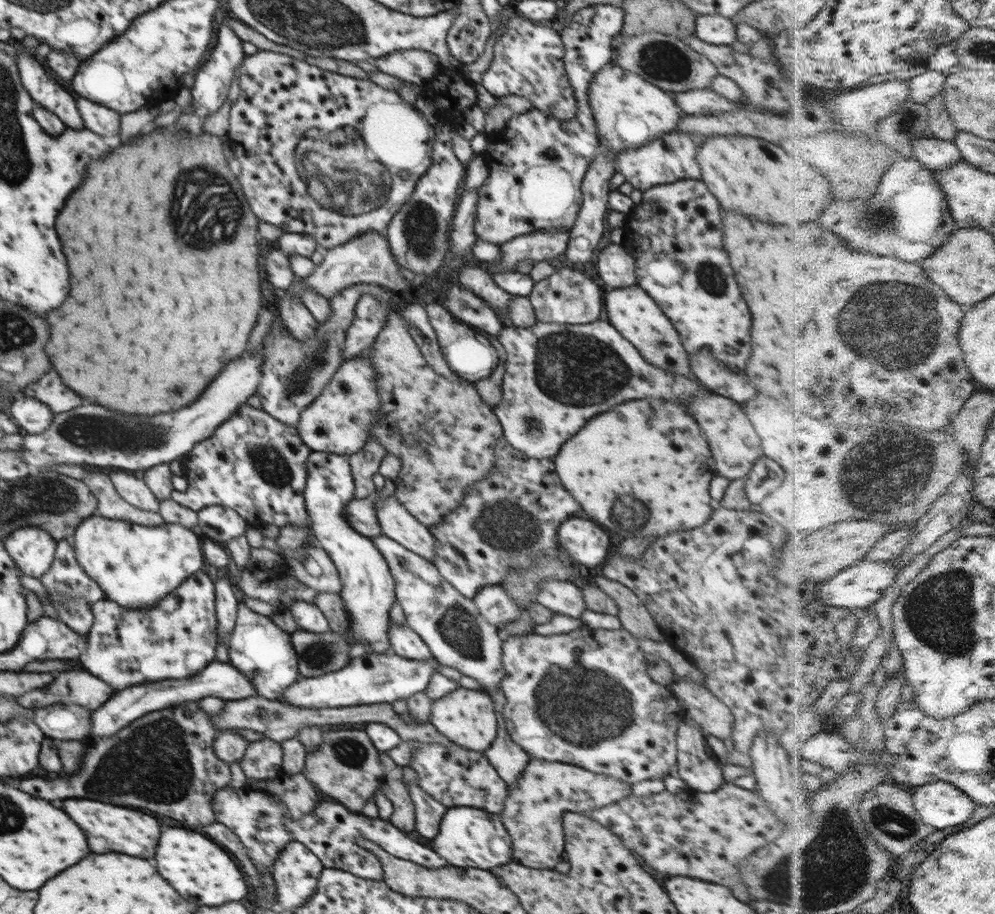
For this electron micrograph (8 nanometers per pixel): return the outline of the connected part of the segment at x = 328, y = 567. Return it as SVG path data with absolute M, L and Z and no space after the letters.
M320 546L288 550L283 558L293 575L307 587L321 593L340 594L342 583L339 572Z

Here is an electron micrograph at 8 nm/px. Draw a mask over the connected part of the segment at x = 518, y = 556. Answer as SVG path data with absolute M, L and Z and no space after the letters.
M502 436L495 446L493 472L471 486L458 508L449 512L438 526L429 528L436 545L433 564L454 588L473 599L482 587L500 585L509 569L530 569L533 560L541 554L558 556L558 528L562 522L577 516L576 512L580 512L580 506L560 481L553 459L527 457Z

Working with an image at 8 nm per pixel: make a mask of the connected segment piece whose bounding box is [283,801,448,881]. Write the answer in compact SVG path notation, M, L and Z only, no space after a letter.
M319 802L310 814L305 814L298 820L291 817L291 812L286 807L283 822L292 833L294 841L301 842L311 850L326 868L350 872L360 878L382 881L384 873L380 859L373 852L359 846L358 837L375 842L396 858L409 860L426 868L437 869L448 865L444 858L440 858L431 848L410 839L404 831L395 827L389 820L367 817L359 812L350 811L338 802Z

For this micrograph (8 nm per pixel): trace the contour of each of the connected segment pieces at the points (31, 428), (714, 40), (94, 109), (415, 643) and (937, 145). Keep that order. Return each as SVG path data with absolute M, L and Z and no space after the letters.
M18 396L10 406L10 416L16 420L22 430L29 434L44 432L55 417L53 412L35 398Z
M697 14L695 36L707 44L731 45L737 40L736 26L730 19L718 14Z
M80 97L77 107L85 128L102 136L116 136L120 132L120 114L107 106L100 106L87 98Z
M390 621L388 637L390 639L392 654L413 660L433 659L433 654L426 643L407 625L396 625L396 623Z
M919 138L914 142L917 158L930 169L946 170L962 161L963 153L955 142L936 138Z

